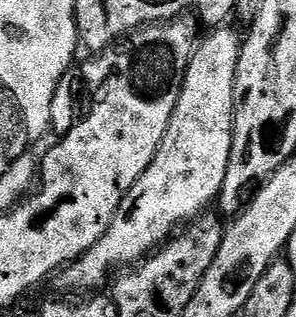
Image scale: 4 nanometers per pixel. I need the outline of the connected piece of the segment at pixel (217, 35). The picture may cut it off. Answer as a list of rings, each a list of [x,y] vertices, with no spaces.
[[[219,25],[209,34],[203,43],[201,40],[195,46],[190,57],[182,92],[160,141],[160,149],[156,149],[156,157],[152,157],[152,165],[148,165],[148,169],[140,173],[140,181],[128,189],[104,237],[61,272],[64,286],[74,291],[88,291],[84,293],[97,292],[97,287],[105,285],[106,278],[108,283],[113,267],[126,269],[145,259],[179,228],[199,218],[218,194],[223,194],[228,157],[232,153],[234,78],[240,35],[230,25]]]

